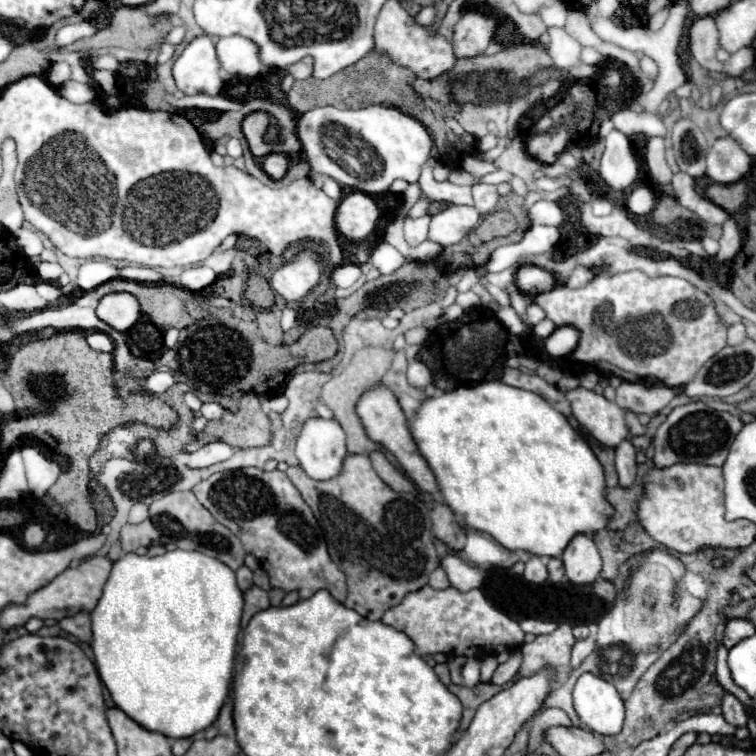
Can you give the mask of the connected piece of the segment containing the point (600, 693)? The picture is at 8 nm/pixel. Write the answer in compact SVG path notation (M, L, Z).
M582 674L574 686L574 708L582 724L602 736L612 736L622 730L624 704L616 688L594 676Z

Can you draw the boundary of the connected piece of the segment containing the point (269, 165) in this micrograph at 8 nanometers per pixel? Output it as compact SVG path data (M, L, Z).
M283 153L268 154L266 158L262 158L262 170L272 178L272 180L280 180L284 178L284 170L288 170L290 163Z

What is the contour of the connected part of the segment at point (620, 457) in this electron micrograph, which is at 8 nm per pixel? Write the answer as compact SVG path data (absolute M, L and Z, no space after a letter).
M624 440L618 448L616 448L616 470L620 476L620 486L628 488L634 484L636 478L636 452L630 440Z

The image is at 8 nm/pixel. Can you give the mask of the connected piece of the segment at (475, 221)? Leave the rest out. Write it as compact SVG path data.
M448 206L432 218L428 240L450 246L466 238L480 224L480 212L470 206Z

